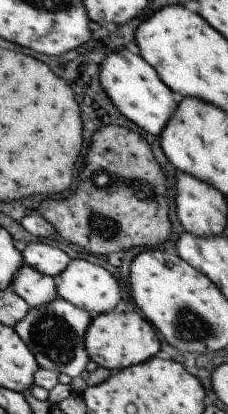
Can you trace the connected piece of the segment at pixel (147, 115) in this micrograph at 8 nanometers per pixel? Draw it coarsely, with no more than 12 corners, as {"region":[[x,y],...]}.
{"region":[[139,54],[102,59],[99,80],[118,112],[159,136],[178,97]]}

